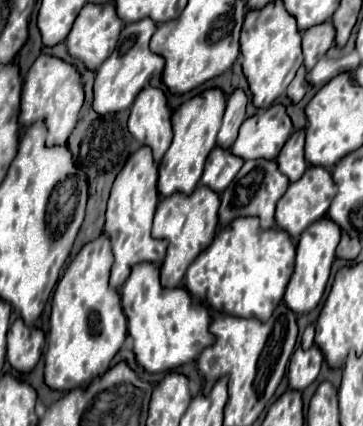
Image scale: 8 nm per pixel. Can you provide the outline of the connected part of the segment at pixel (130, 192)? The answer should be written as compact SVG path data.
M139 147L137 153L129 155L129 161L121 167L121 173L115 177L111 195L107 201L107 211L105 211L105 235L111 239L111 249L113 249L113 267L111 267L111 287L119 289L131 267L139 261L153 261L157 265L163 263L165 259L165 243L161 239L151 237L151 223L153 223L153 213L159 203L159 193L157 193L157 165L153 161L151 149L149 147Z

